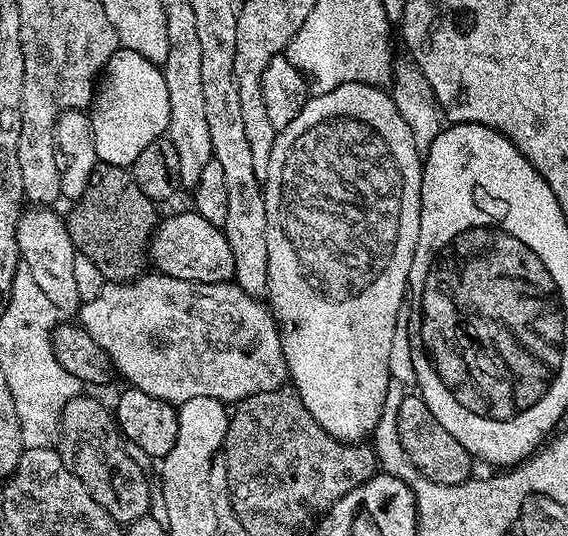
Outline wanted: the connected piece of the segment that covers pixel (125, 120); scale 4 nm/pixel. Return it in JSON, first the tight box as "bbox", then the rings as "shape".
{"bbox":[89,49,171,167],"shape":[[[118,49],[100,76],[89,115],[98,160],[107,165],[129,167],[151,141],[168,132],[170,117],[171,101],[167,101],[164,70],[131,49]]]}

